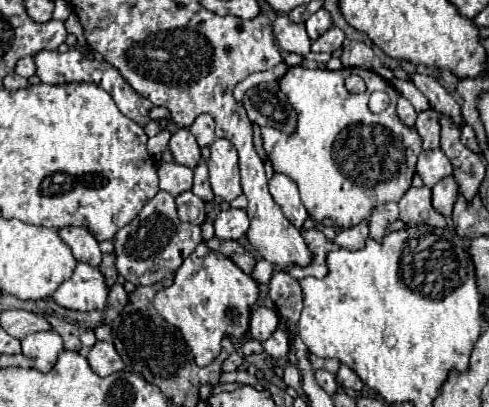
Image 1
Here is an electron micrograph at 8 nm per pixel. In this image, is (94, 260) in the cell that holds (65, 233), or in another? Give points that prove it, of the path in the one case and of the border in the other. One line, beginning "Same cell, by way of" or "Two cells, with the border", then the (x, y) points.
Same cell, by way of (71, 237), (87, 241), (95, 259)

